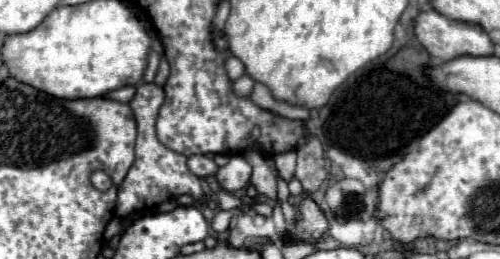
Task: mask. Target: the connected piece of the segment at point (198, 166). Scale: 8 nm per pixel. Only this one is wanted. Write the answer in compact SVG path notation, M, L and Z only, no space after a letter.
M191 155L191 157L187 157L187 167L197 177L207 177L207 175L213 175L217 171L215 161L211 157L207 157L207 155Z

